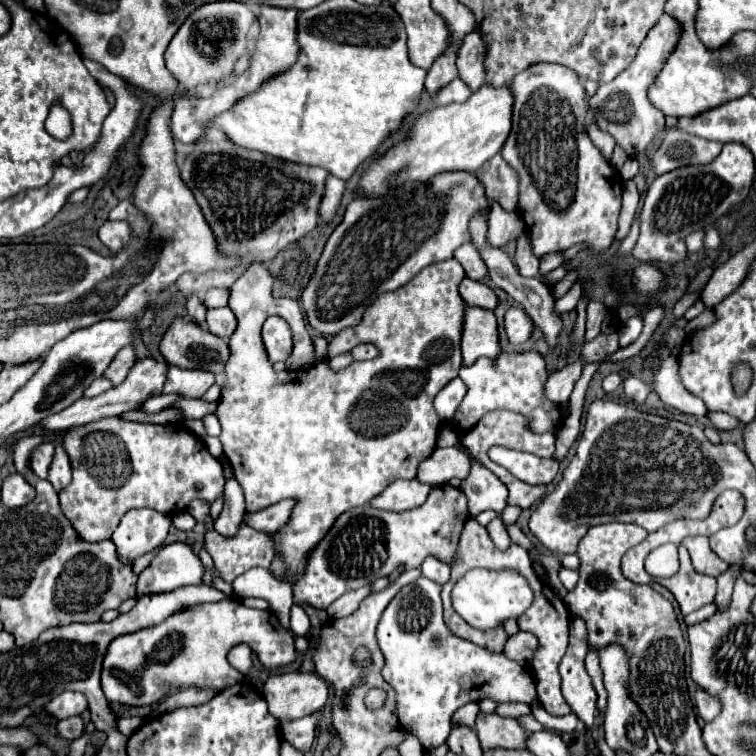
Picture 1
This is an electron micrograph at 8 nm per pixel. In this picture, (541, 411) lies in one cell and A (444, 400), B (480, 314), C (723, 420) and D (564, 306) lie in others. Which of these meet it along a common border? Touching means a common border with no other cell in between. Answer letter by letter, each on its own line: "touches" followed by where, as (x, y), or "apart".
A: touches (463, 397)
B: touches (479, 357)
C: apart
D: apart

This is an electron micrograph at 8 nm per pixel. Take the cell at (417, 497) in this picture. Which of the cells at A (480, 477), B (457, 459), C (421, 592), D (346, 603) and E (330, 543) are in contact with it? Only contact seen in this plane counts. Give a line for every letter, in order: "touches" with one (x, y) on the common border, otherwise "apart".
A: apart
B: touches (423, 482)
C: apart
D: apart
E: touches (400, 510)

